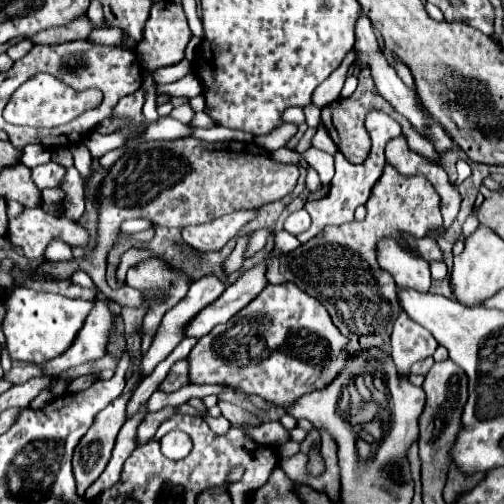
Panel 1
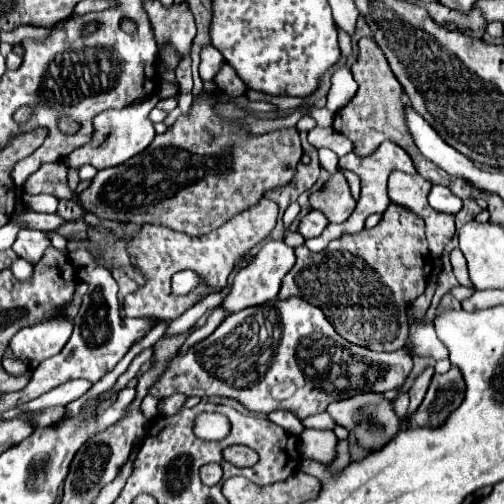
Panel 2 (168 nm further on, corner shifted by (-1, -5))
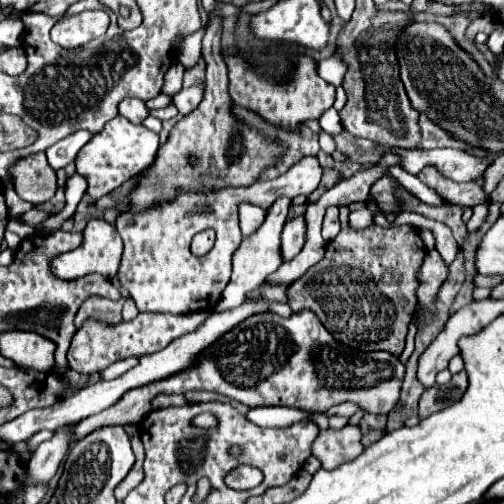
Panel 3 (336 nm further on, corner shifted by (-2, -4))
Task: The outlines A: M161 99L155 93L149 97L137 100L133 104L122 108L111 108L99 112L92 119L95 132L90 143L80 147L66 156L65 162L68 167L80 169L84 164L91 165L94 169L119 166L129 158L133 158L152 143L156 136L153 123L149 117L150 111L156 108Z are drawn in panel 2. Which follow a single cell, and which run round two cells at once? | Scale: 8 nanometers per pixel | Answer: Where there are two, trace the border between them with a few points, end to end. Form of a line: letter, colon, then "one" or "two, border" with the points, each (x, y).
A: one

